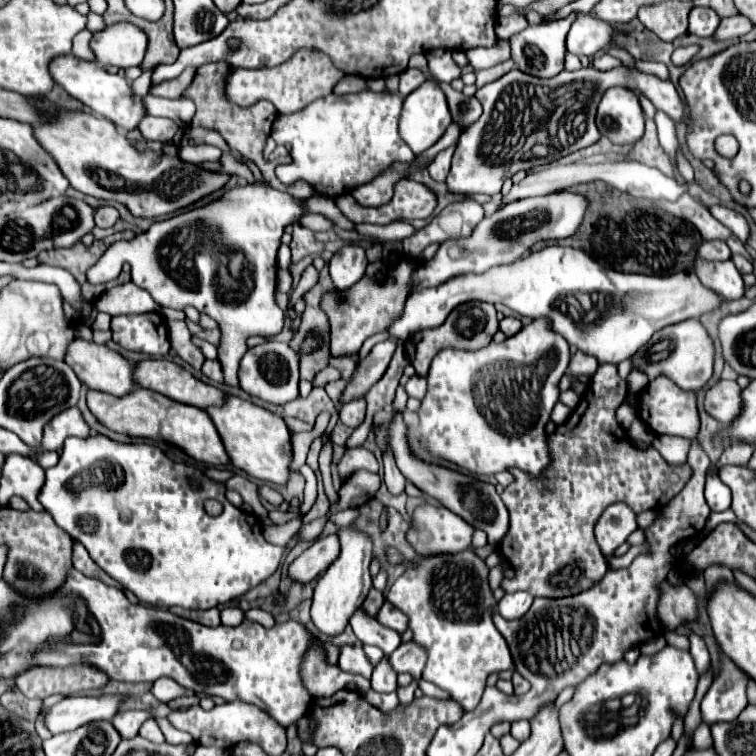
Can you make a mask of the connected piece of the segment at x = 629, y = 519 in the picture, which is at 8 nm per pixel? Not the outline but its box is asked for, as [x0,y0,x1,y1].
[594,503,636,557]

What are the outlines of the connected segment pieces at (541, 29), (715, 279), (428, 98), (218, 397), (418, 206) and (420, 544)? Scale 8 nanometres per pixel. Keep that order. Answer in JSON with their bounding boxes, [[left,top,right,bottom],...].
[[512,13,574,79],[694,257,744,299],[398,83,452,153],[134,359,224,407],[335,179,436,225],[406,505,474,557]]

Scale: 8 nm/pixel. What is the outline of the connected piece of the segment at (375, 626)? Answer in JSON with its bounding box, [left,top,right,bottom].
[350,609,402,655]

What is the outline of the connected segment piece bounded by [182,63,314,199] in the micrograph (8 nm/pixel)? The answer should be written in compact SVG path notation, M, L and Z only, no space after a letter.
M210 63L206 65L206 71L196 71L192 83L186 87L186 91L182 93L182 97L188 97L194 101L196 105L196 113L190 121L190 127L204 127L204 129L212 129L212 131L218 131L222 135L222 139L226 141L226 145L232 149L232 151L238 151L240 155L246 155L250 161L254 161L262 175L266 177L266 181L278 189L278 191L286 191L290 193L292 197L298 197L298 199L308 199L314 195L314 189L304 183L304 181L298 181L290 187L282 185L278 179L276 179L275 168L278 166L278 162L266 161L262 157L262 151L266 147L266 141L270 137L270 127L272 127L272 121L274 117L278 115L278 111L274 109L274 105L270 105L268 101L260 101L258 105L252 105L252 109L242 109L242 107L236 107L236 105L230 105L230 101L226 101L222 97L222 89L224 89L224 79L226 79L226 73L230 73L230 65L226 63Z

